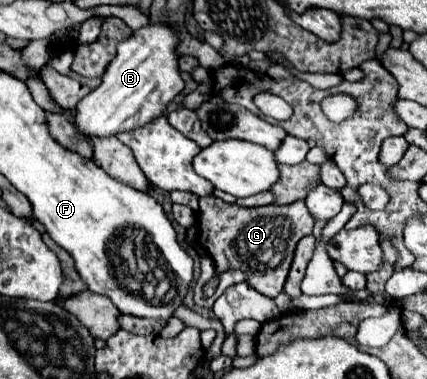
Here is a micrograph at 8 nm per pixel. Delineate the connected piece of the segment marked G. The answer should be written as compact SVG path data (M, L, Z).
M213 195L203 197L199 201L197 213L197 239L213 257L216 272L204 286L204 296L210 297L214 294L219 273L227 269L239 269L247 273L247 285L251 285L261 295L275 299L283 291L283 283L287 279L297 241L309 235L311 229L313 219L305 207L305 201L295 201L291 205L265 205L255 209L243 209L225 203Z

